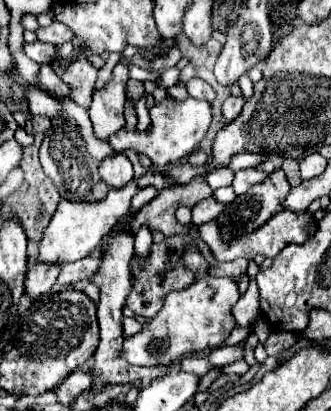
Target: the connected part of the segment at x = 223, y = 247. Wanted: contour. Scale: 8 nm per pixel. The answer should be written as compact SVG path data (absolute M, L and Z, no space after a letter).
M280 211L280 213L274 215L264 227L260 227L258 231L254 231L254 233L250 233L250 235L236 237L236 239L232 239L232 241L228 241L228 243L224 243L224 241L220 239L220 237L222 237L222 233L220 233L222 223L220 223L220 221L216 223L216 219L214 219L214 221L196 225L196 227L198 227L200 239L212 249L212 253L214 253L214 257L216 257L218 261L232 261L232 259L236 259L236 257L246 257L248 261L252 261L258 253L262 253L262 255L266 255L266 257L274 257L280 249L284 249L284 247L290 245L290 243L304 243L304 241L312 235L310 229L314 227L314 219L312 219L310 213L294 215L294 213L290 213L290 211Z

